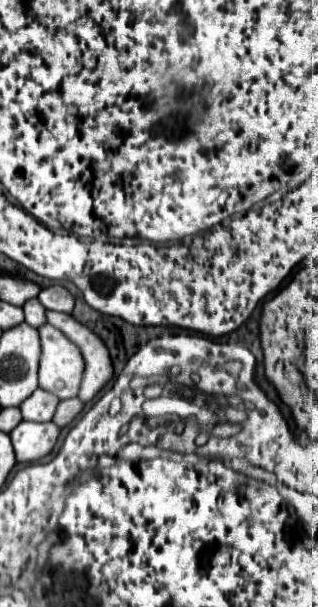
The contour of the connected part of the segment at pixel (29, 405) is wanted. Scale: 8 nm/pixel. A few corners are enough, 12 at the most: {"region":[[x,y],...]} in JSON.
{"region":[[36,389],[20,405],[24,421],[50,421],[60,399]]}

